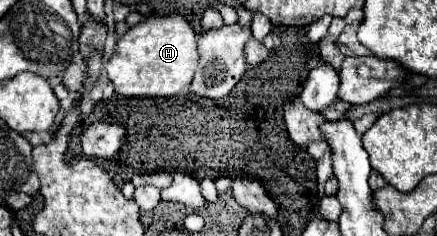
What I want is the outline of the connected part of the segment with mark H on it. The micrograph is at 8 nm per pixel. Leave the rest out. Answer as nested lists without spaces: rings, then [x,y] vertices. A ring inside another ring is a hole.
[[[150,16],[132,26],[114,46],[114,54],[106,64],[106,74],[114,90],[126,98],[144,96],[176,96],[184,92],[196,72],[198,52],[196,34],[184,16]]]

